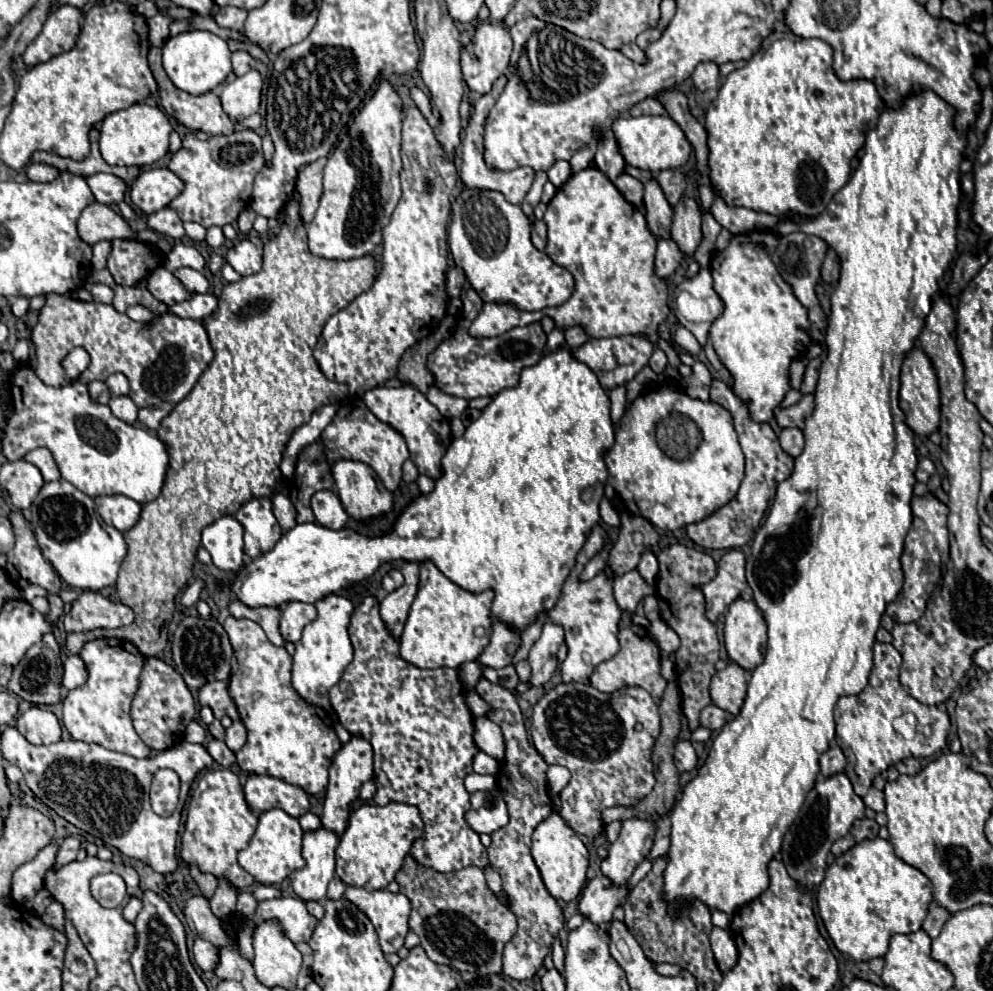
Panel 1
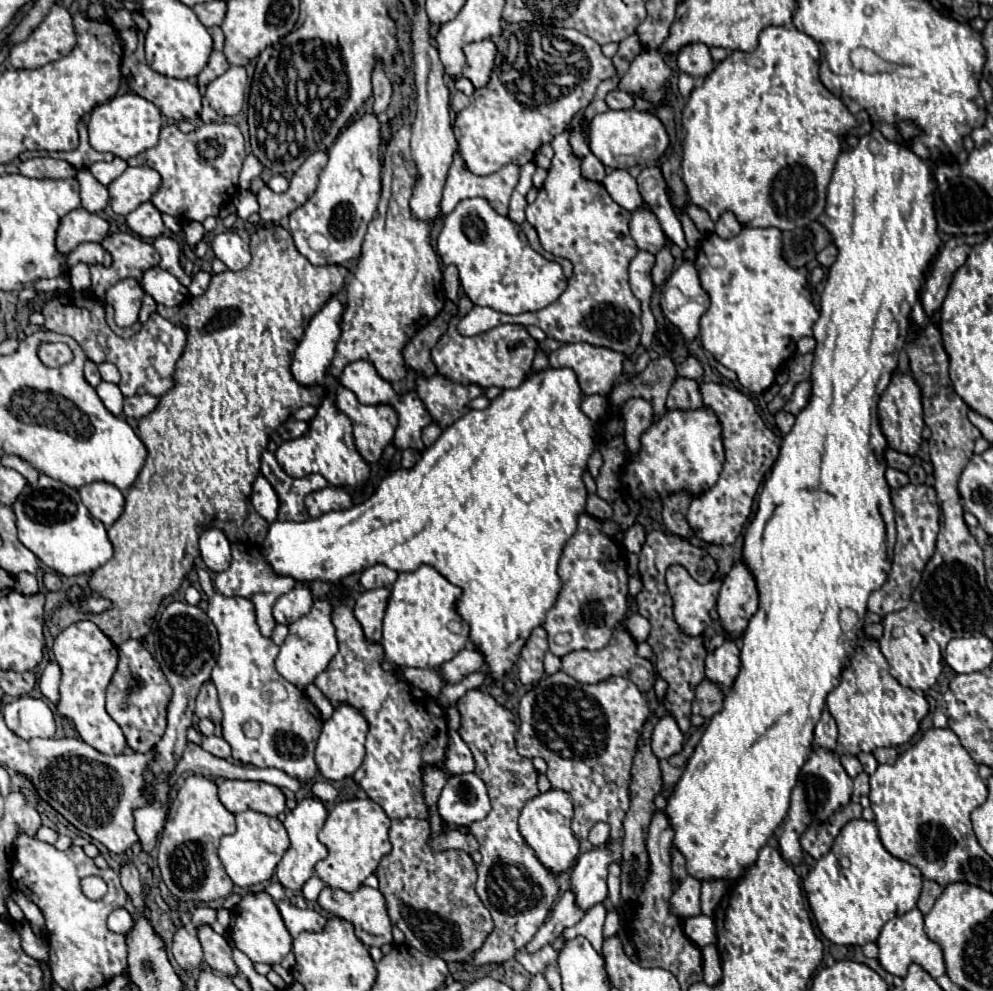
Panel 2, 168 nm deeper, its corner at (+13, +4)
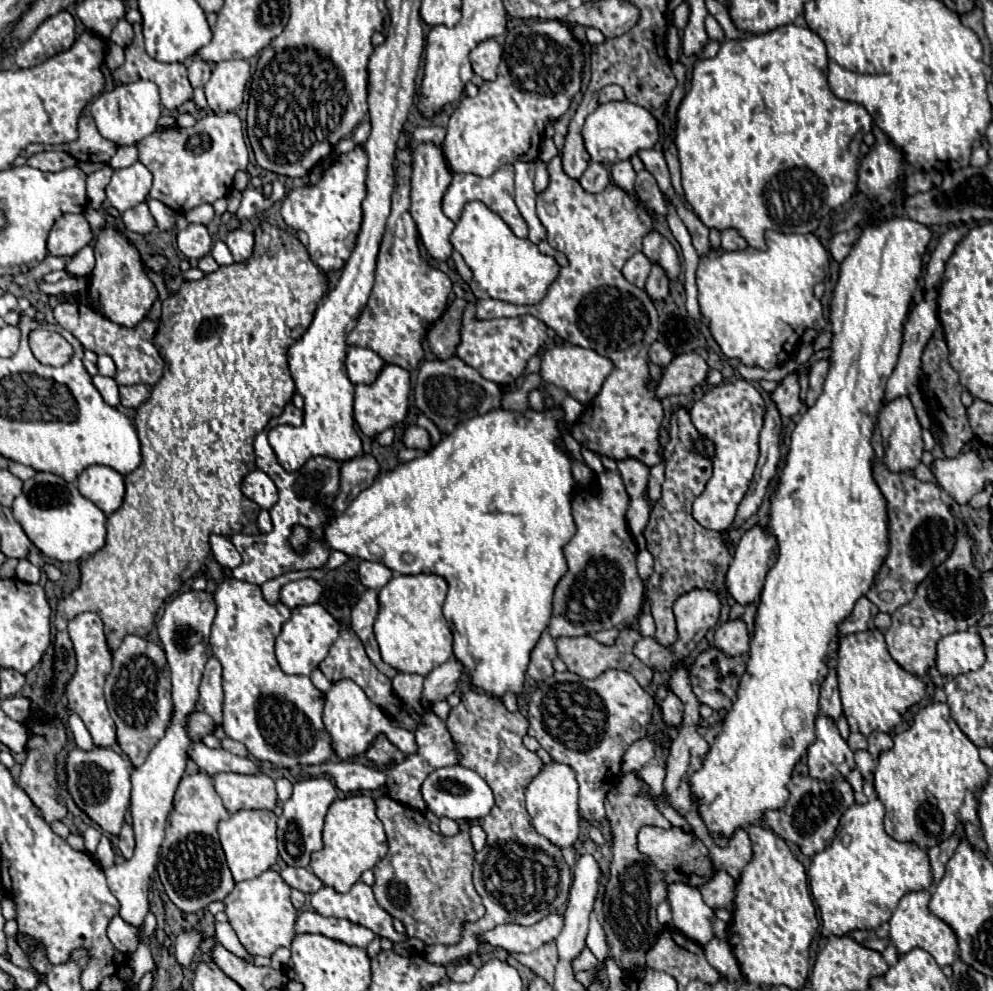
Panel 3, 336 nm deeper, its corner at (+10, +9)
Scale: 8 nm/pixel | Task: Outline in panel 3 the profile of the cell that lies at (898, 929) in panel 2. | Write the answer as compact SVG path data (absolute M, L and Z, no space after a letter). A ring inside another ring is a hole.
M929 890L907 892L899 900L899 906L889 920L889 926L891 926L889 938L897 946L899 954L905 954L919 946L919 948L925 948L937 960L937 964L947 966L947 964L953 964L953 960L957 958L957 936L949 924L945 924L943 920L939 920L935 914L929 912L929 906L927 906L929 898L931 898Z

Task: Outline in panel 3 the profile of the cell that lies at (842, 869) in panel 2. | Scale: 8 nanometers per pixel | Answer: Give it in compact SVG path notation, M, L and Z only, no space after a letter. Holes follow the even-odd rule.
M879 798L849 806L841 816L831 846L817 852L809 868L809 886L821 912L824 937L879 928L889 922L907 892L925 890L931 882L933 874L927 850L915 842L899 842L883 830L883 804Z

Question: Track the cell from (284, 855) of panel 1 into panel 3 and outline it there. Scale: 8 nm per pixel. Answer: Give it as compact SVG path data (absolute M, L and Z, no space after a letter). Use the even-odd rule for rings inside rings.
M241 810L231 814L229 820L219 822L219 840L229 864L229 870L235 878L235 882L253 880L261 872L269 870L277 862L277 838L275 838L275 826L277 816L271 810Z

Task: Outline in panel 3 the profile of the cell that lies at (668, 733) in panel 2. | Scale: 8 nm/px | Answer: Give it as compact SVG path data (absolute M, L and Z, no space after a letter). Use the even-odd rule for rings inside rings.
M667 690L667 696L665 696L663 704L661 704L661 712L663 712L663 720L667 724L673 724L673 726L679 726L681 724L683 704L681 704L681 700L671 690Z

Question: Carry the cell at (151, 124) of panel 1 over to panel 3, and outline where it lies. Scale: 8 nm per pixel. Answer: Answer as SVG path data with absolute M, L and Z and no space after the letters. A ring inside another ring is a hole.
M137 80L131 84L115 86L111 92L103 92L91 102L91 116L95 118L101 136L105 136L107 140L115 142L117 146L137 144L145 136L153 134L157 128L157 120L161 116L159 88L149 80Z

